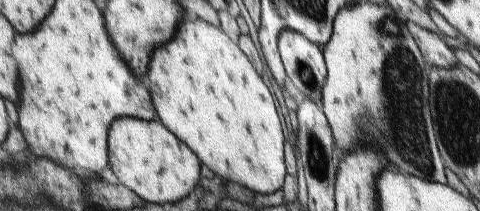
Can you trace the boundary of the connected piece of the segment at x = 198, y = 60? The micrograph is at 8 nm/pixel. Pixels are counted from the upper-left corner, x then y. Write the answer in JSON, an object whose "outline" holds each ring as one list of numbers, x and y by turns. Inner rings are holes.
{"outline":[[189,17,183,19,177,27,177,33,168,43,164,44,152,53,152,62,149,64,146,77,150,81,148,89,152,94,153,105,157,112,157,119,164,123,176,137,180,138,202,161,208,169,211,169,215,175,220,175,227,181,234,181,240,185,251,189,253,192,264,195,270,193,282,193,285,184,288,167,285,166,284,144,286,141,286,116,282,117,282,105,278,105,278,97,274,94,274,88,267,79,267,73,258,69,258,61,250,57,250,53,243,53,238,44,218,26,204,21,202,18]]}

